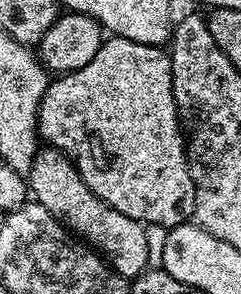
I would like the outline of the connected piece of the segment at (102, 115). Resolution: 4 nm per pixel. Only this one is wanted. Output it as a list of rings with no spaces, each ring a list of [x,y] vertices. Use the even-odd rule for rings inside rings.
[[[110,35],[87,66],[50,79],[49,88],[41,99],[39,114],[47,118],[47,114],[57,110],[55,114],[63,116],[63,126],[69,128],[63,132],[81,134],[79,140],[83,142],[83,112],[75,110],[81,106],[87,106],[87,186],[90,190],[100,200],[119,210],[119,214],[127,214],[127,218],[135,218],[146,225],[158,224],[171,229],[190,223],[195,210],[195,182],[191,178],[187,145],[173,97],[168,51],[161,46],[140,44],[122,36]],[[65,118],[71,122],[65,124]]]

